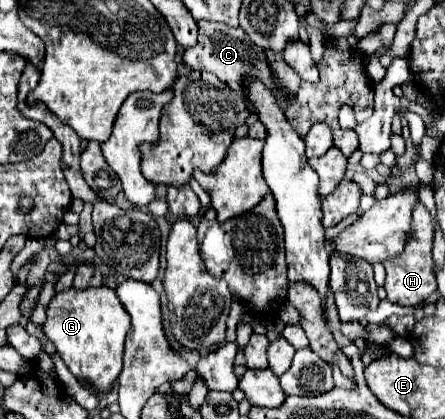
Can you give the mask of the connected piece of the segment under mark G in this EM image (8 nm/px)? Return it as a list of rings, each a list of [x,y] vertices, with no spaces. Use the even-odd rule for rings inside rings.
[[[67,287],[59,291],[49,307],[43,323],[45,335],[57,347],[57,353],[77,379],[89,379],[97,391],[109,391],[123,367],[123,345],[129,331],[129,313],[123,311],[117,293],[107,287]]]

